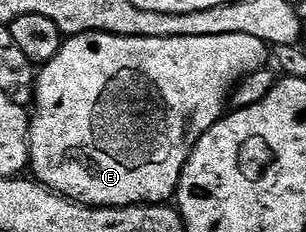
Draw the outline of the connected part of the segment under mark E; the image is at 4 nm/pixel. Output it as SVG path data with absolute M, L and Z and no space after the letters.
M93 32L92 34L72 34L64 41L63 47L57 52L57 56L53 56L53 60L49 60L38 71L35 85L33 87L33 95L35 94L35 110L30 115L31 119L31 161L29 163L30 173L33 175L34 181L40 182L41 185L47 186L50 190L55 190L59 194L72 198L74 202L80 202L86 206L145 206L148 204L167 204L176 197L179 181L181 180L181 172L185 168L187 158L191 154L191 148L197 144L197 140L201 140L201 136L205 136L205 132L209 132L209 128L213 128L213 124L217 124L219 119L223 117L229 106L229 99L233 91L238 87L239 83L247 77L248 74L255 74L258 70L264 69L269 62L269 47L266 42L257 40L257 36L245 36L238 34L237 36L117 36L116 34L106 34L105 32Z

